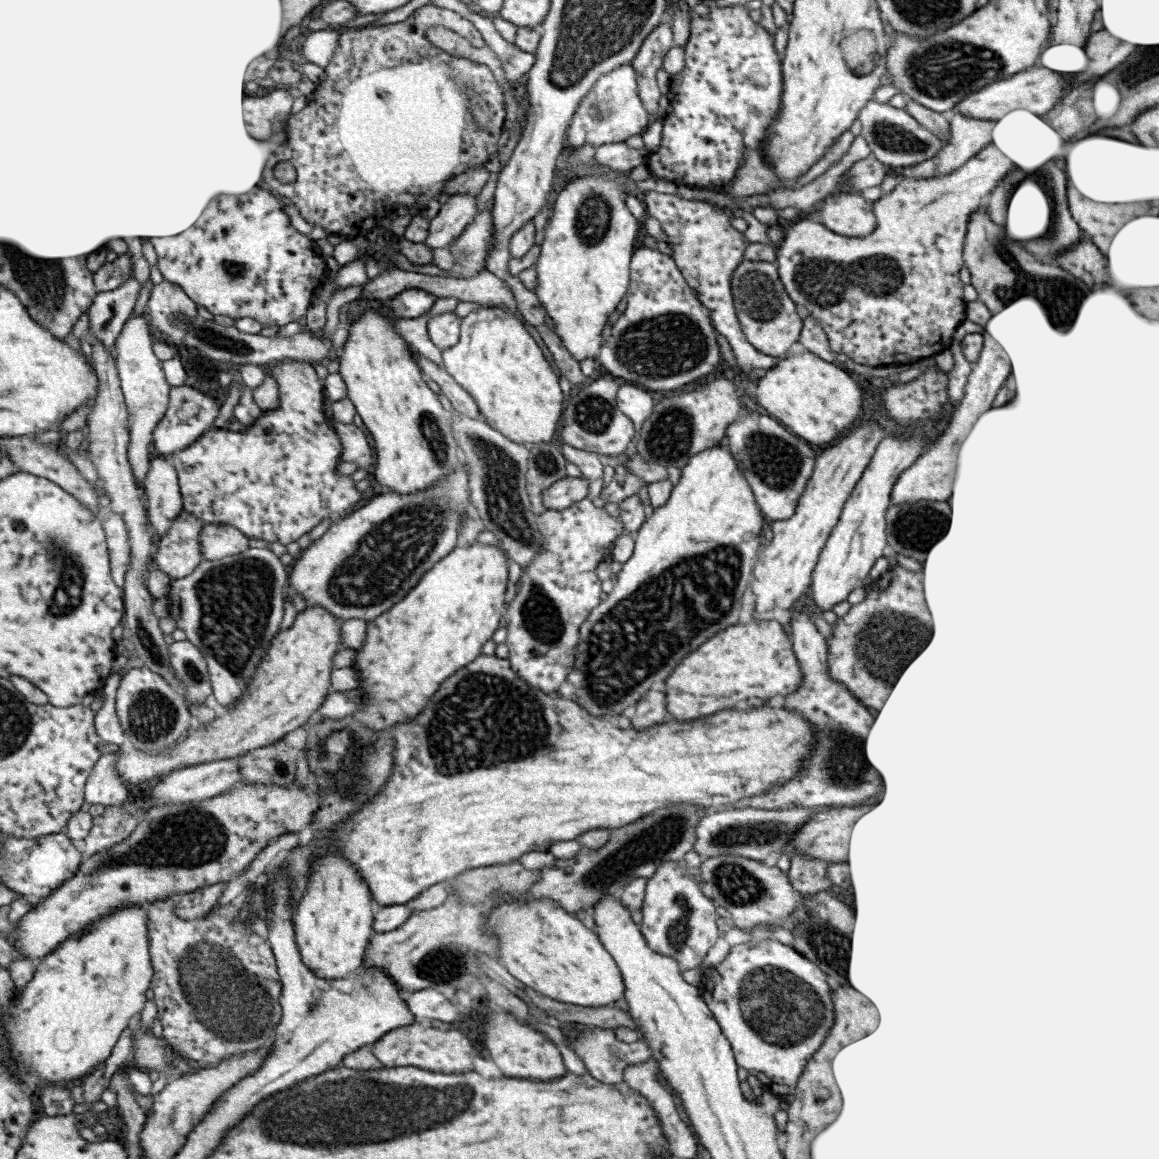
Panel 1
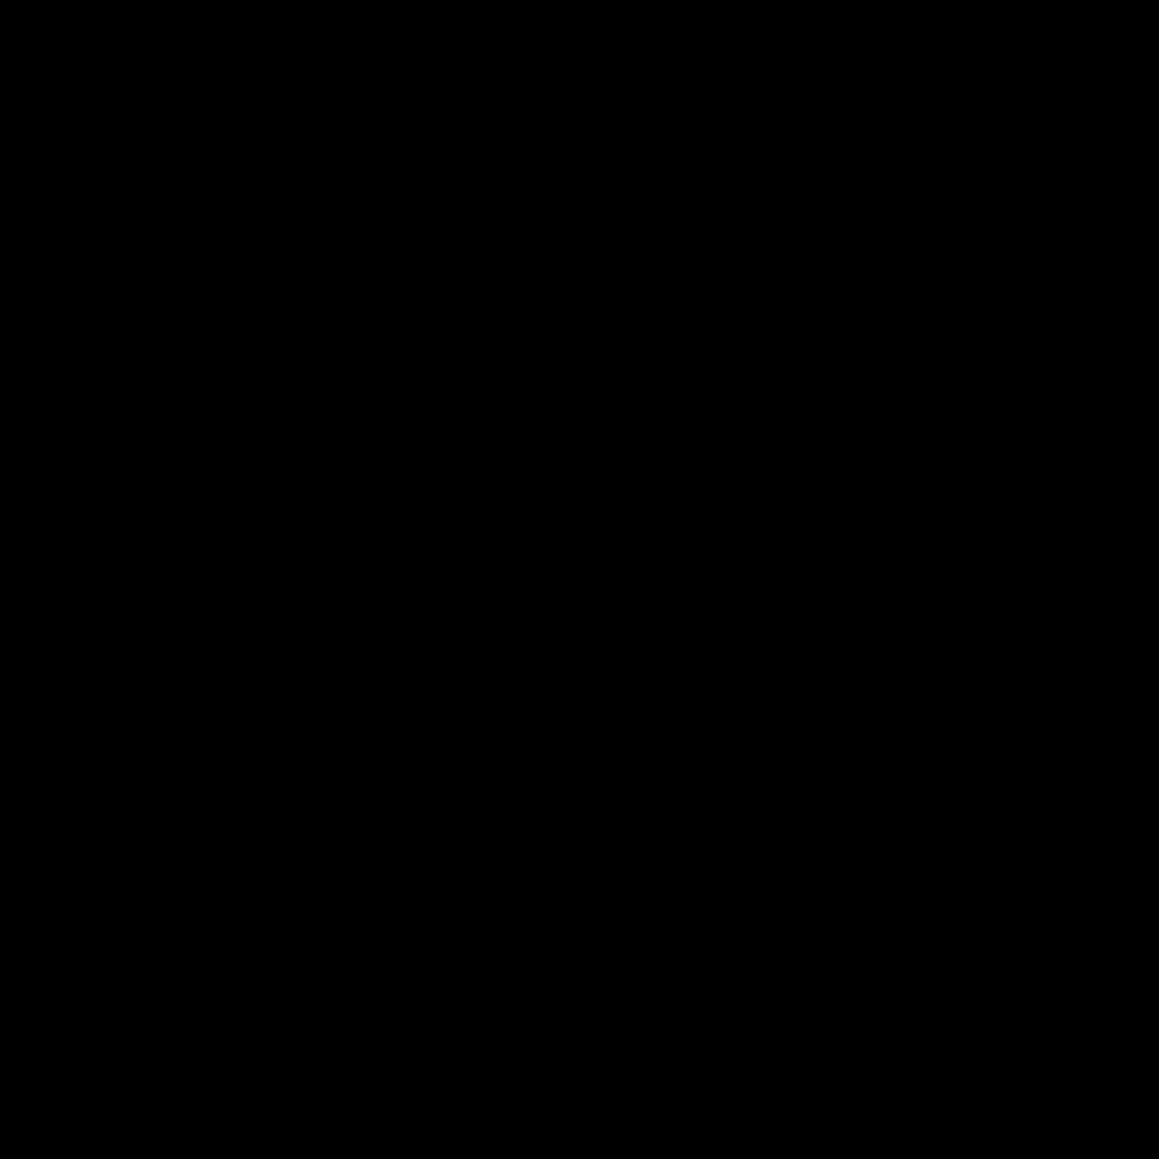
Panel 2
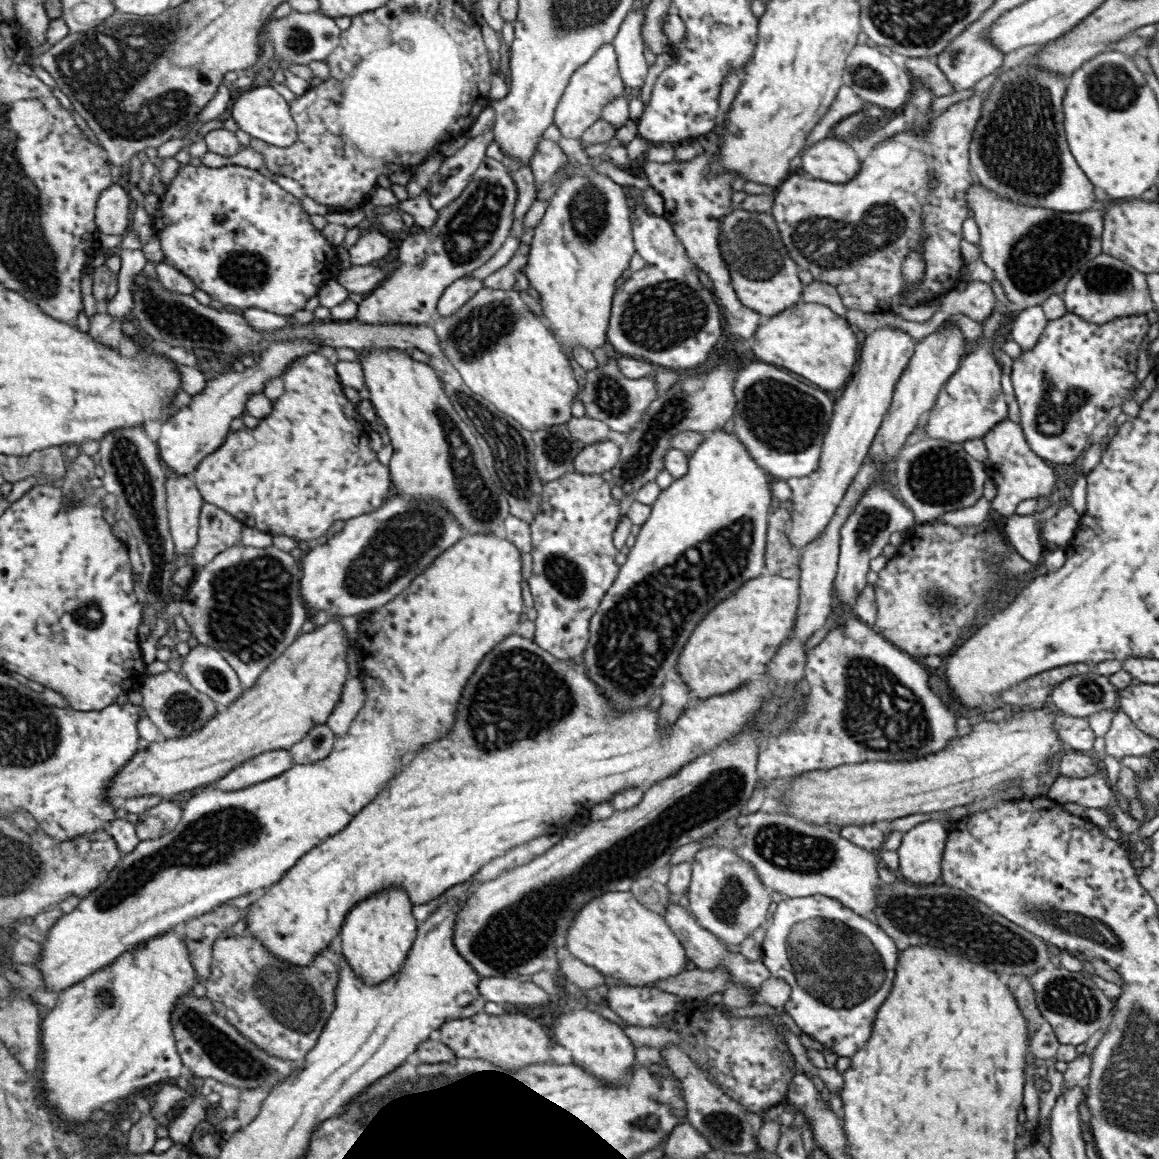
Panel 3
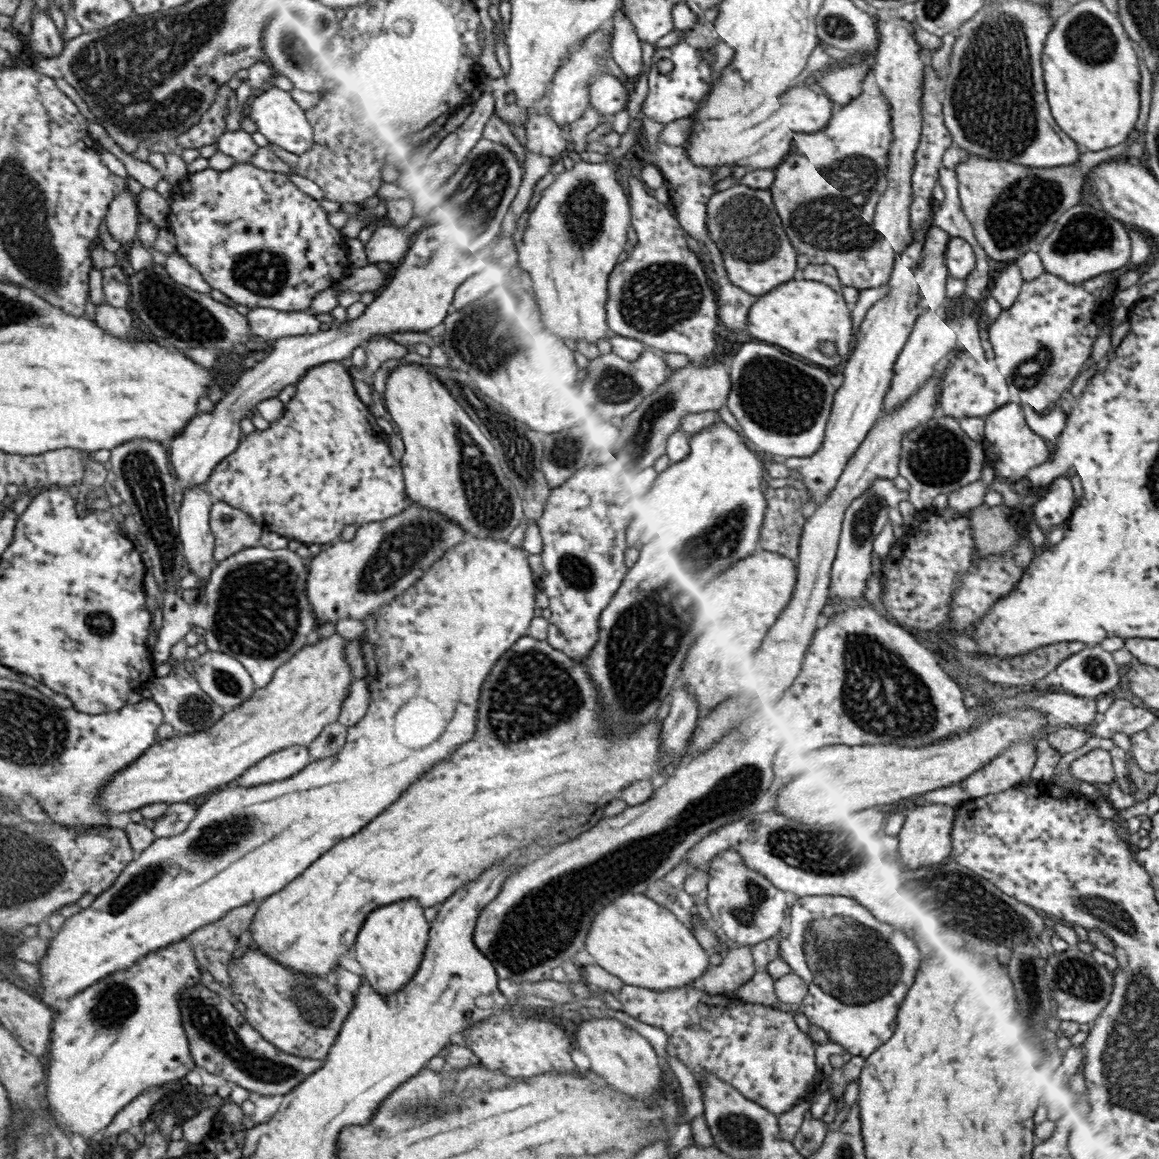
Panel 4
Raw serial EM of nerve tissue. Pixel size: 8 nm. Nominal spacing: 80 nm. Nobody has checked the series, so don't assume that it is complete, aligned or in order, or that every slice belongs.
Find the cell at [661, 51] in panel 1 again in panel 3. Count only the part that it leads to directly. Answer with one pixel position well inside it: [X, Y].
[627, 42]

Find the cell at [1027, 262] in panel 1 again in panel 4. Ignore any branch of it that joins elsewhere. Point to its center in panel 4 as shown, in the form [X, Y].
[1011, 209]

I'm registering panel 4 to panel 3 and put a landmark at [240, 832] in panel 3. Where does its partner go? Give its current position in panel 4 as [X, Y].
[256, 833]

